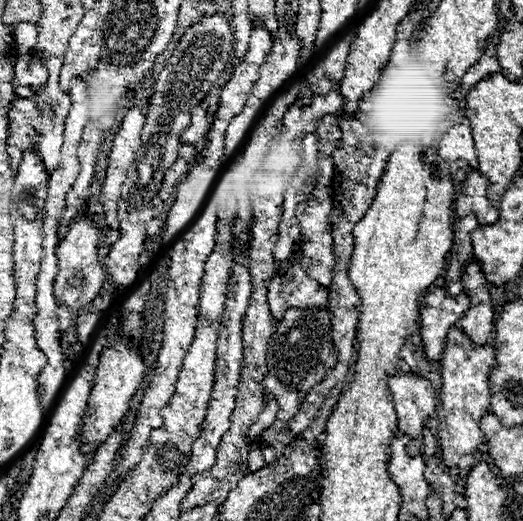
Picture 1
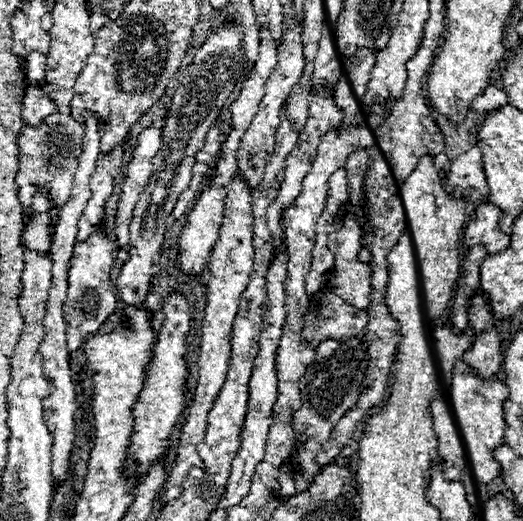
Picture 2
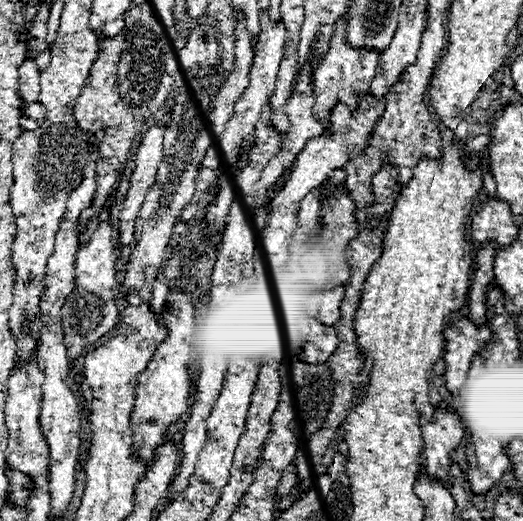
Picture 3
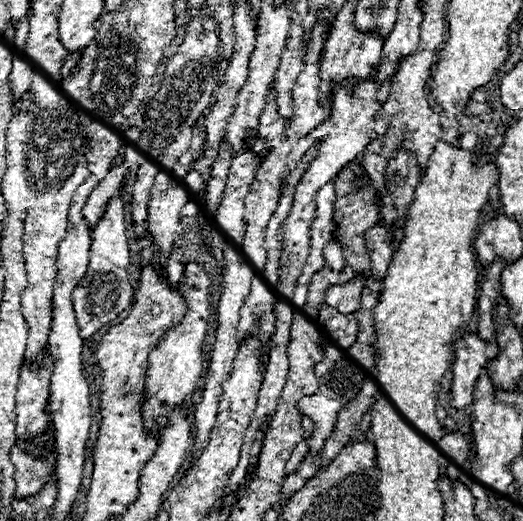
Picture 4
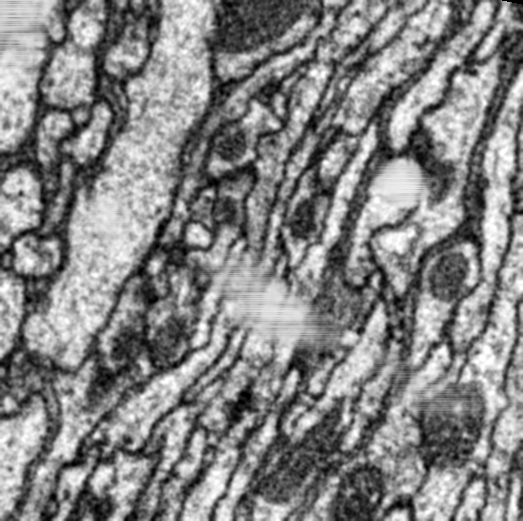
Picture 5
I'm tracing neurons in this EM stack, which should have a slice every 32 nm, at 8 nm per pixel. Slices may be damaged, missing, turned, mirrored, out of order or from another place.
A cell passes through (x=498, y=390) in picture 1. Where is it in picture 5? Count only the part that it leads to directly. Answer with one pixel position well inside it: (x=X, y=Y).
(x=16, y=75)

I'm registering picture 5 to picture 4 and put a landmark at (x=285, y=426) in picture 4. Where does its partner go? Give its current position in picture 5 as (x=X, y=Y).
(x=298, y=107)

